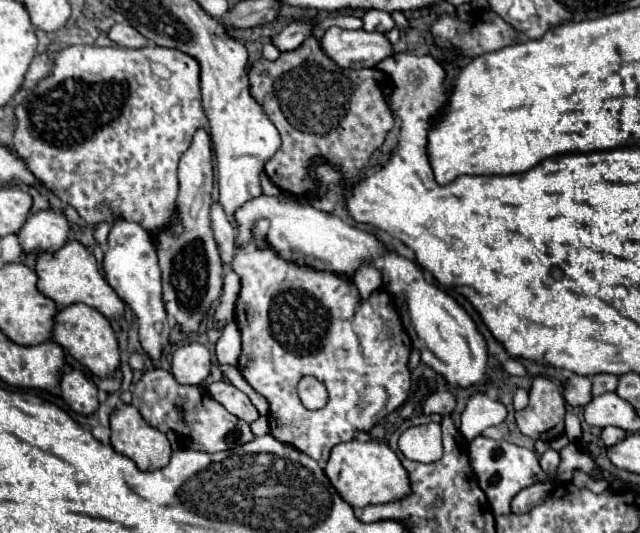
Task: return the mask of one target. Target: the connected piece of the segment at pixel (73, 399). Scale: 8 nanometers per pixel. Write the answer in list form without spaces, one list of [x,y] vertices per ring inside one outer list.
[[[71,370],[61,378],[61,398],[77,414],[93,414],[99,406],[97,386],[81,370]]]

